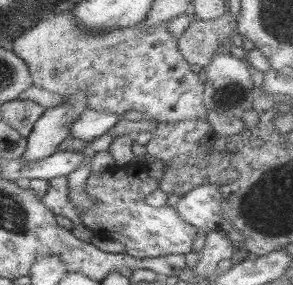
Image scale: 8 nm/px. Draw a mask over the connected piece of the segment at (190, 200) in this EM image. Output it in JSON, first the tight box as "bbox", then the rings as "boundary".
{"bbox":[174,184,221,231],"boundary":[[[219,184],[201,185],[195,190],[187,191],[174,204],[179,217],[196,227],[199,231],[219,228],[221,221],[221,193]]]}

